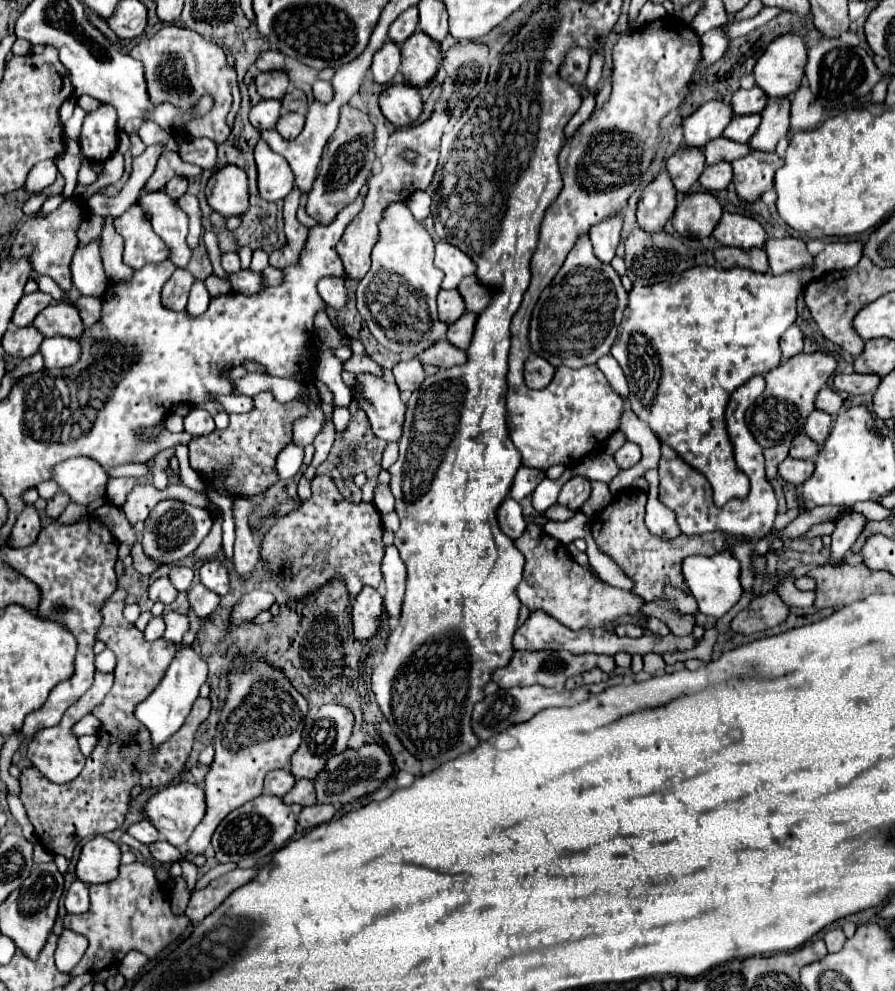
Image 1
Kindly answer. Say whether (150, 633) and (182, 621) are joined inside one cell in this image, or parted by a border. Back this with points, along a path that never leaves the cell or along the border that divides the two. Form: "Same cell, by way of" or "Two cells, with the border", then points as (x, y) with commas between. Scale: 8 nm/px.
Two cells, with the border (162, 638), (166, 630), (166, 623), (164, 622), (163, 616)

